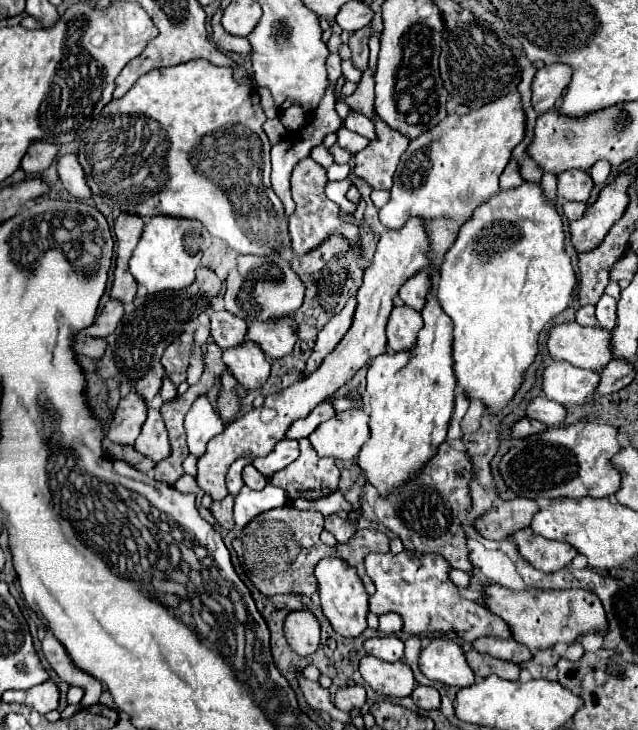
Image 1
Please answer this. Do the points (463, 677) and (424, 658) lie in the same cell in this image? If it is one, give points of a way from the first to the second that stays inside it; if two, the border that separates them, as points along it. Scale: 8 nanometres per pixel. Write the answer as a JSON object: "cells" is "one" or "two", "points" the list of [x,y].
{"cells":"one","points":[[442,662]]}

